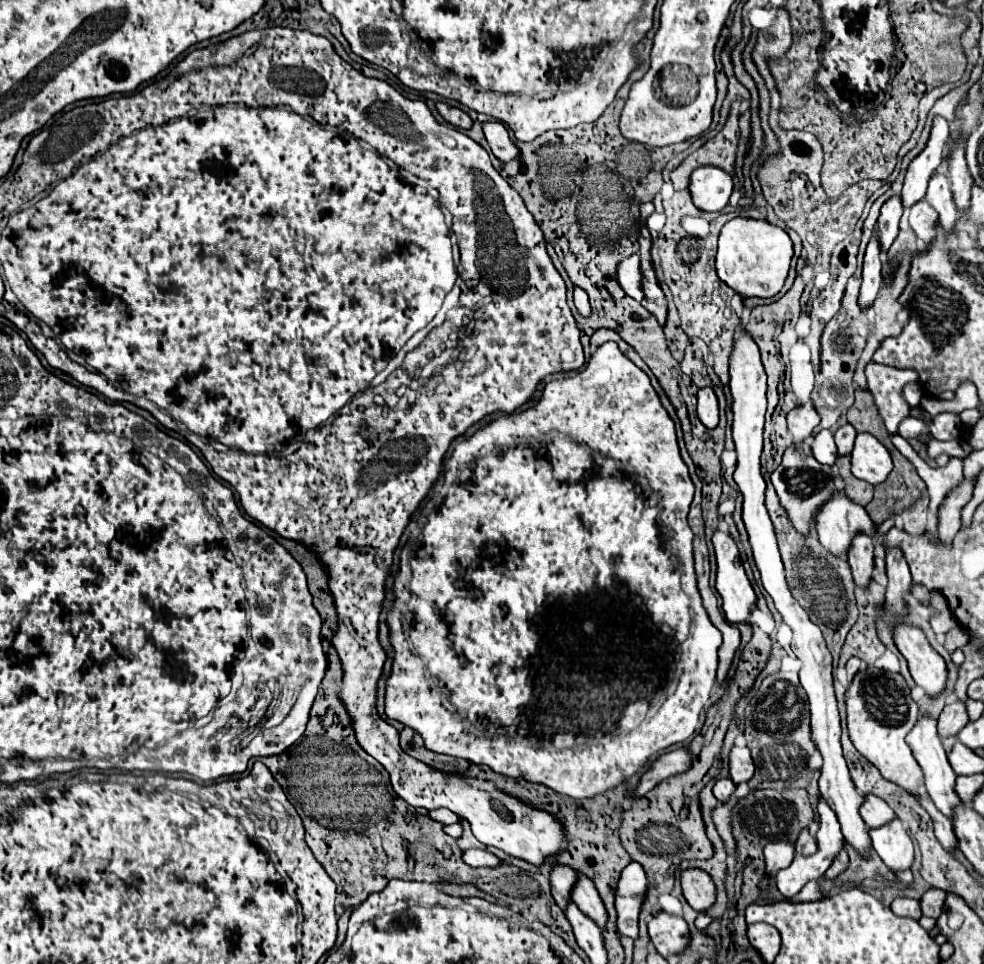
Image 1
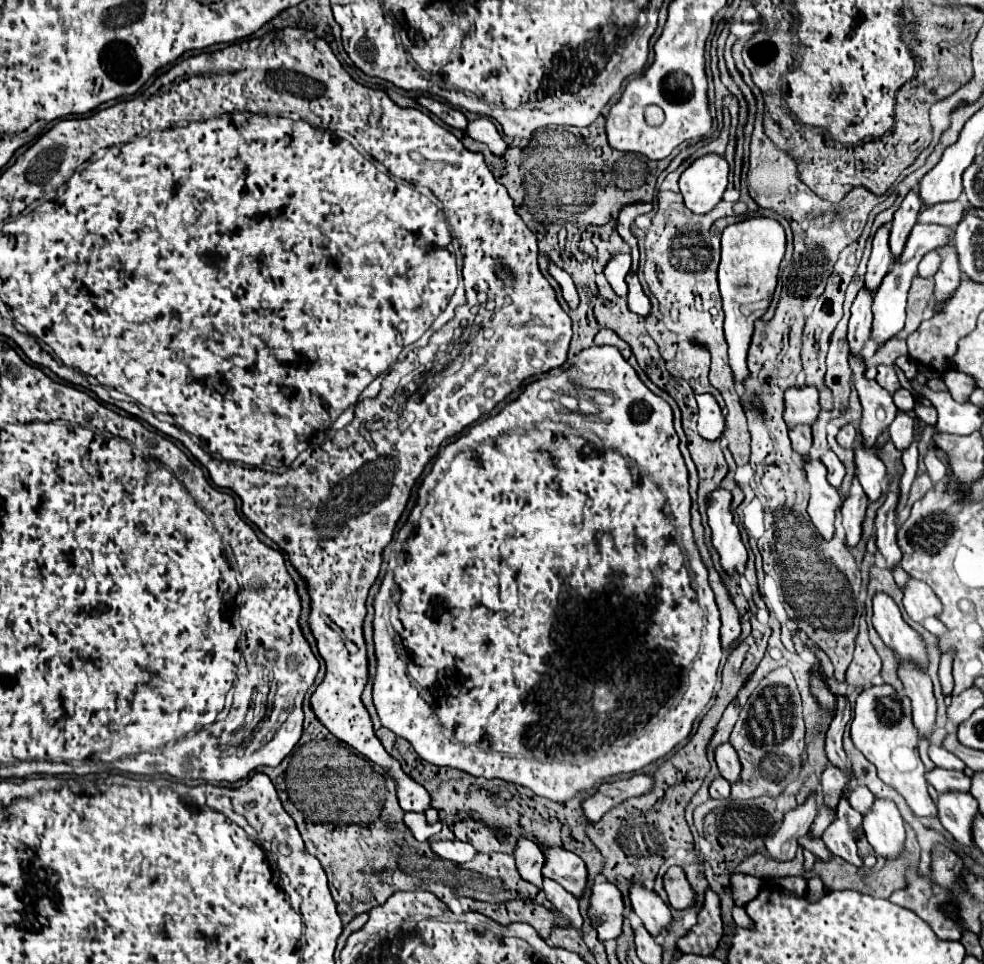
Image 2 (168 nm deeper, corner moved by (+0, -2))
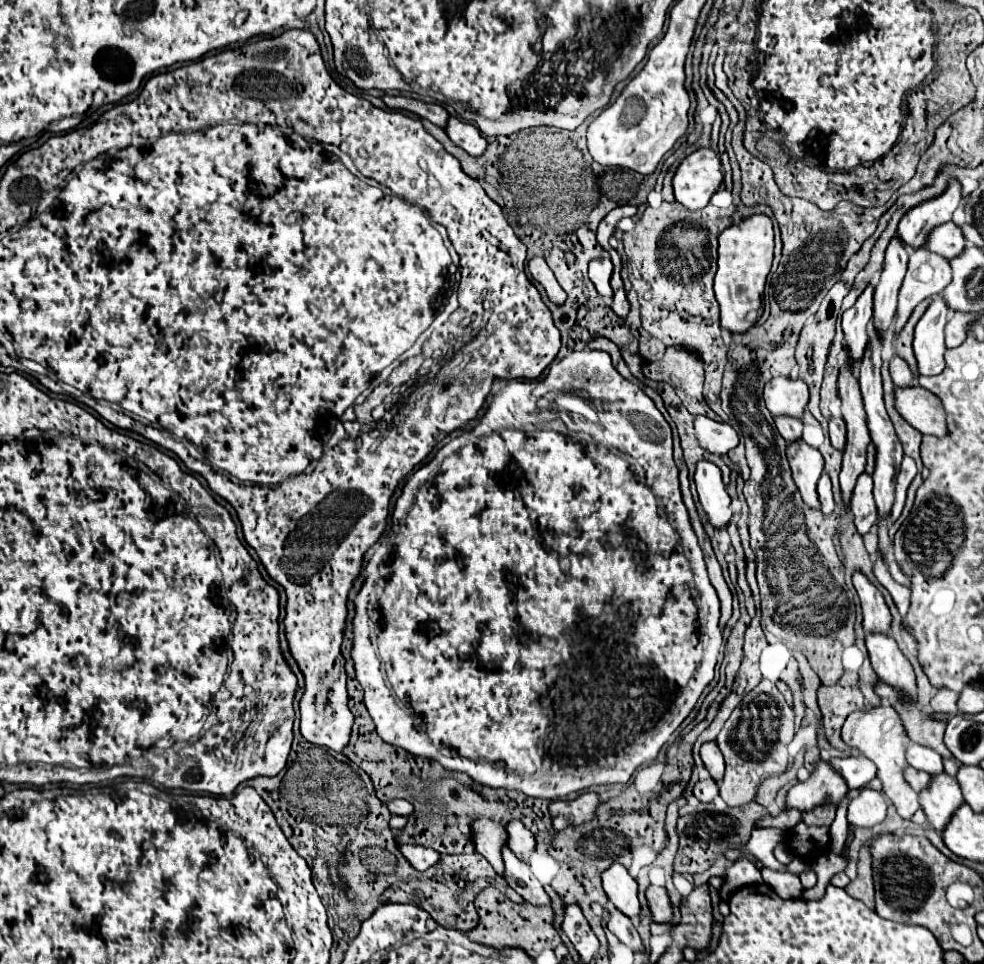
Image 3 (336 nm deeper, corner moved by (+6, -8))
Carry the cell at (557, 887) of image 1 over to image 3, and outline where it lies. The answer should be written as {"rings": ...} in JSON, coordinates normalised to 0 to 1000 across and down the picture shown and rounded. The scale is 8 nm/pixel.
{"rings":[[[493,848],[481,850],[477,856],[477,868],[479,874],[483,877],[483,883],[489,885],[501,901],[509,908],[509,877],[515,877],[513,872],[513,860],[511,856],[505,856],[505,852],[497,852]]]}

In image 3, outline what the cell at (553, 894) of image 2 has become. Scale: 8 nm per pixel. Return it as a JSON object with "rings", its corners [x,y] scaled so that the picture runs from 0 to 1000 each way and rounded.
{"rings":[[[509,879],[509,889],[511,889],[511,897],[513,897],[511,912],[515,914],[515,918],[521,924],[525,924],[540,939],[558,939],[558,930],[552,924],[546,910],[540,906],[538,897],[532,895],[529,891],[525,891],[523,885],[517,883],[515,879]]]}

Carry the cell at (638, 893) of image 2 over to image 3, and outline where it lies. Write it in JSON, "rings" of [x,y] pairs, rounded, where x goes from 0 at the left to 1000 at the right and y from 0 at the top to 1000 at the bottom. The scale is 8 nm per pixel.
{"rings":[[[623,895],[611,906],[611,918],[621,937],[635,947],[639,953],[649,951],[649,933],[647,933],[647,914],[631,895]]]}

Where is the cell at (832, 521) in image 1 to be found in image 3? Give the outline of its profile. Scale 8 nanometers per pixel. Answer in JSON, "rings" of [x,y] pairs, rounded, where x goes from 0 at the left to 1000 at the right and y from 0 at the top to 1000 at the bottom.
{"rings":[[[816,455],[800,460],[800,476],[806,489],[806,497],[816,513],[816,520],[822,526],[832,528],[832,516],[830,516],[830,499],[836,491],[838,476],[836,472],[820,462]]]}

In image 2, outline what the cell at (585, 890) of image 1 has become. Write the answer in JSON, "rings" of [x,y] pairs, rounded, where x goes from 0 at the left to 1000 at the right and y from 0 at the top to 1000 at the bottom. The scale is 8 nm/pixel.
{"rings":[[[552,879],[552,887],[556,887],[556,895],[552,899],[552,908],[566,914],[574,924],[578,924],[582,930],[590,930],[595,920],[597,920],[597,897],[595,893],[580,885],[574,883],[572,879]]]}

